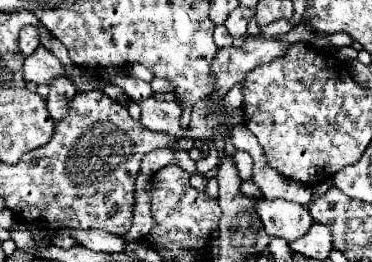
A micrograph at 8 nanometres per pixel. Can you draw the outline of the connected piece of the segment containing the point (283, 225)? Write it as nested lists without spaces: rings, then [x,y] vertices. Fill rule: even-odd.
[[[285,199],[275,201],[259,201],[255,205],[263,227],[269,235],[279,235],[289,243],[303,237],[313,225],[313,217],[309,209],[301,203],[291,203]]]

